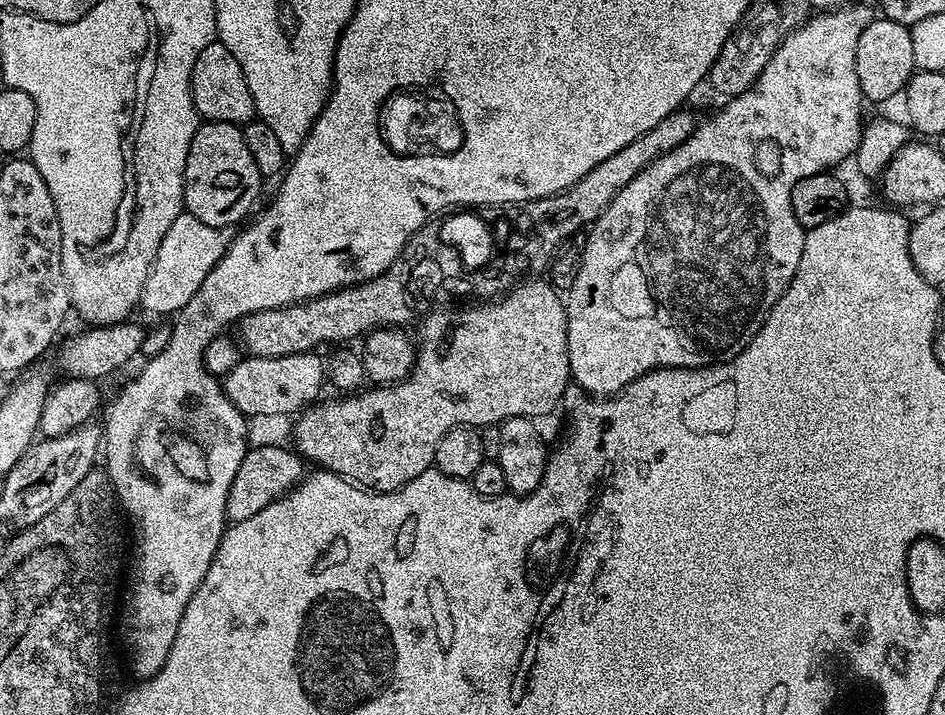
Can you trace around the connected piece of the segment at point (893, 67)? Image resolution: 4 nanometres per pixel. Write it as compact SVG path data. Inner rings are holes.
M873 18L866 30L862 30L862 38L858 38L856 69L860 94L865 101L892 100L895 96L897 99L907 88L912 73L917 71L911 27L893 20Z

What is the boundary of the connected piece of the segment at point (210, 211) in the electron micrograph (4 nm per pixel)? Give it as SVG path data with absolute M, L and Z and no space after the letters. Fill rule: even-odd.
M210 120L201 123L199 127L197 127L194 138L190 142L190 150L186 154L186 166L184 167L184 206L191 216L198 218L198 222L206 222L206 226L214 226L215 228L222 228L225 230L231 229L231 224L238 223L239 220L255 206L256 199L260 196L260 183L262 183L262 177L260 175L260 171L258 170L258 162L254 162L254 158L250 154L250 149L246 146L244 129L241 125Z

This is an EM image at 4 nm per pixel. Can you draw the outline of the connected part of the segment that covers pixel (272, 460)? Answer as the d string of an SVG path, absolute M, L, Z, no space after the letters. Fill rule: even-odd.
M276 444L249 447L242 458L242 466L238 466L238 474L234 474L234 482L230 482L230 494L226 494L224 515L232 524L246 522L246 518L254 518L258 510L266 510L272 500L279 500L304 479L305 461L298 452L288 448L279 448Z

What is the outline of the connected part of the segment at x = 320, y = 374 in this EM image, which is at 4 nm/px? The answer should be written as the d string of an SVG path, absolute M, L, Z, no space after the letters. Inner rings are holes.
M315 351L299 352L298 354L290 354L289 356L279 356L278 358L266 358L265 356L245 355L239 362L238 366L234 366L234 370L230 370L222 378L224 385L224 393L230 398L230 402L234 402L234 406L242 413L245 418L253 418L252 416L288 416L299 413L305 406L311 406L321 399L320 391L323 390L324 384L326 388L326 364L322 359L316 357Z

